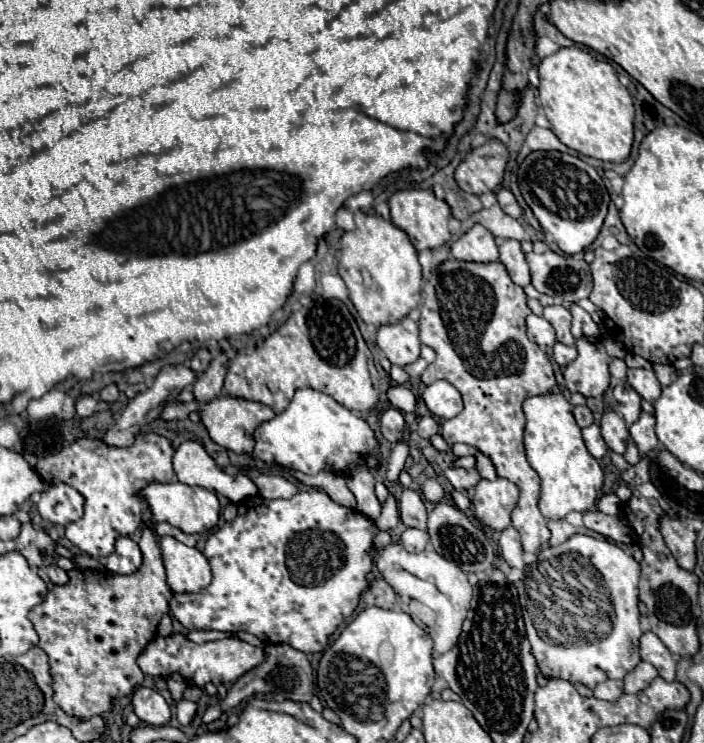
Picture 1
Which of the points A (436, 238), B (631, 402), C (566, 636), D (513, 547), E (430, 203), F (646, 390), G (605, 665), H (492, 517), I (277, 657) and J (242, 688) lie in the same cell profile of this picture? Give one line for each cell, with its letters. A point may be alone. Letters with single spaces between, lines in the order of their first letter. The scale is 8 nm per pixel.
A E
B
C G
D
F
H
I J

